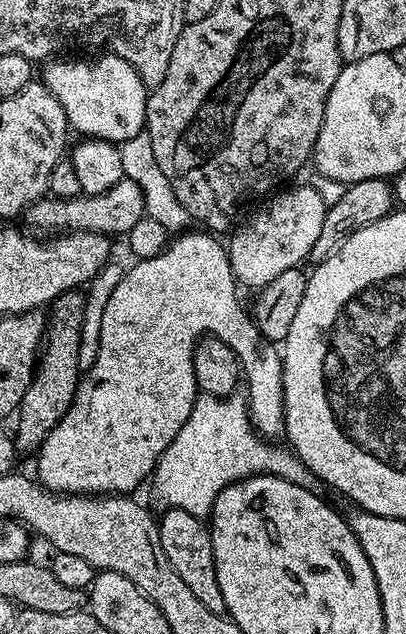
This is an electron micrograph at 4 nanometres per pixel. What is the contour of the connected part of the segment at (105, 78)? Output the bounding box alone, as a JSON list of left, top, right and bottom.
[43,52,147,144]

